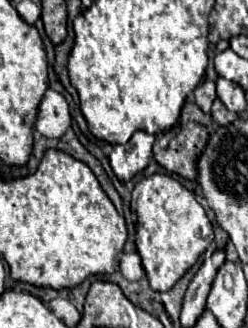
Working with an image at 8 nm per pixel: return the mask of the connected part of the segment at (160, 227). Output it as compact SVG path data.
M160 173L136 183L132 191L132 209L138 215L136 247L150 287L154 291L168 291L214 241L212 223L192 191L170 175Z

